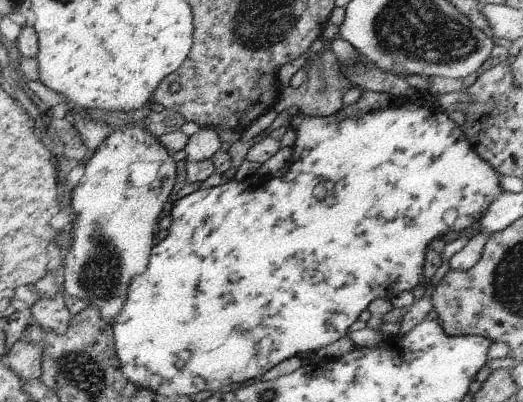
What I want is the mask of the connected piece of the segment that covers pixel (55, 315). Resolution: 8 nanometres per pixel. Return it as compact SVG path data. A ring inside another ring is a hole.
M38 296L38 300L31 307L31 312L42 329L56 331L59 334L65 334L72 324L72 312L68 310L63 296L52 300L47 298L41 300Z

